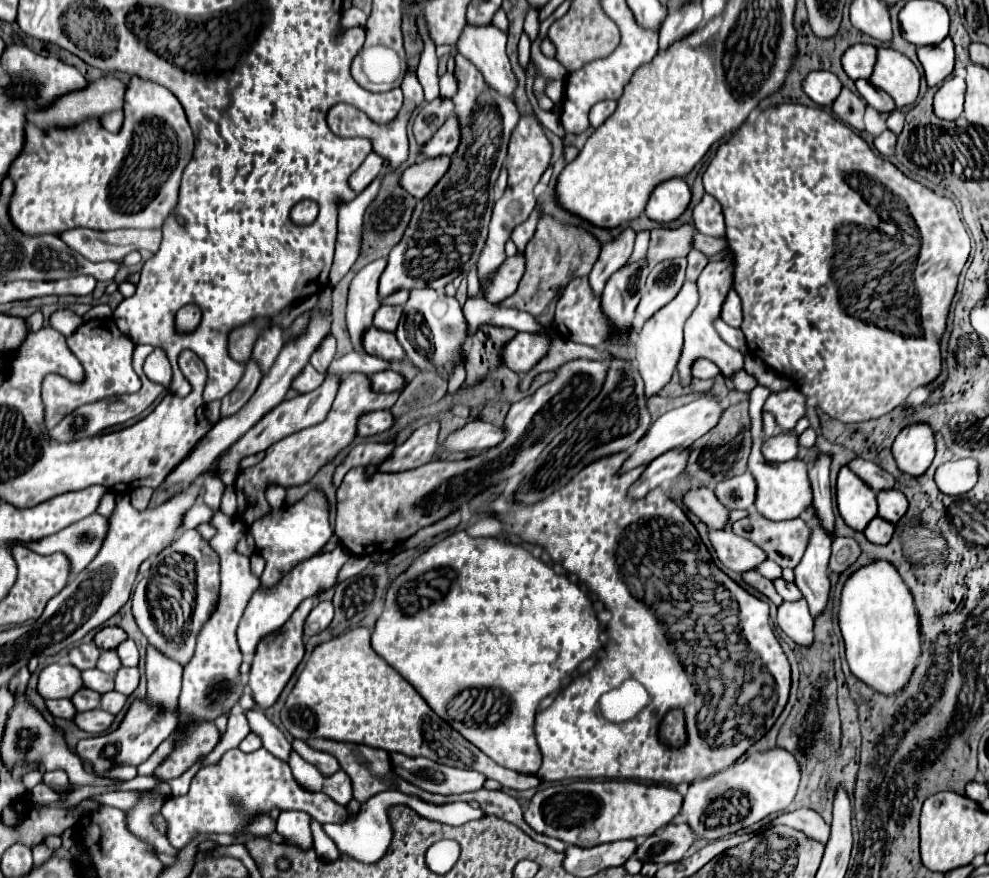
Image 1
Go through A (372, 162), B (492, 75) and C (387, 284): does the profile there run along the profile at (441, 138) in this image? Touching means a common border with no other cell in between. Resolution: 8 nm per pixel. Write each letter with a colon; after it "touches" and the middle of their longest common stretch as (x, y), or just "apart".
A: apart
B: apart
C: touches (458, 133)

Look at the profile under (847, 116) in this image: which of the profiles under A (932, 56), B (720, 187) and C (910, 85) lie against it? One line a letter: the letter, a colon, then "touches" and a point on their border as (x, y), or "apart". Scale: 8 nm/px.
A: apart
B: touches (843, 122)
C: apart

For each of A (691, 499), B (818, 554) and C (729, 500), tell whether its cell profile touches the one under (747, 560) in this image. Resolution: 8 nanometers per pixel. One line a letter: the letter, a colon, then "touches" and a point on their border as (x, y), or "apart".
A: touches (716, 529)
B: apart
C: apart

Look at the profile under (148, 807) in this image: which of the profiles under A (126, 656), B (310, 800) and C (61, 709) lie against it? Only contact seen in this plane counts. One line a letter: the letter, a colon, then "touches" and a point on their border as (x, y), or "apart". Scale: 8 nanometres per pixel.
A: apart
B: touches (169, 842)
C: apart

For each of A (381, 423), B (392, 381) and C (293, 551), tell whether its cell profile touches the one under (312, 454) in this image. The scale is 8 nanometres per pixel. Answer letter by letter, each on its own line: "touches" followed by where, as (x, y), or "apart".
A: touches (365, 413)
B: touches (377, 391)
C: touches (258, 518)

